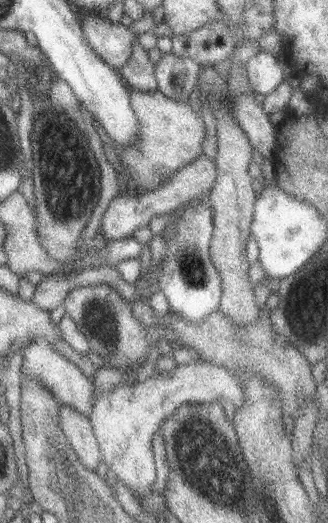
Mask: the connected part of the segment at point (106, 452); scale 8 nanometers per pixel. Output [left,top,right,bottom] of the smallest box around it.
[87,361,243,507]

